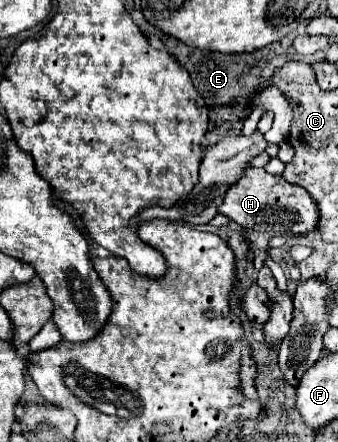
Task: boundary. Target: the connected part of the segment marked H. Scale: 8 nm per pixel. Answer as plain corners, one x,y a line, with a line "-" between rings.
247,167
243,171
241,179
227,189
223,203
217,211
241,227
269,231
277,235
283,235
285,231
305,235
311,233
313,227
317,227
317,205
313,203
313,199
309,199
307,191
299,185
285,181
281,175
271,175
265,169
257,167

